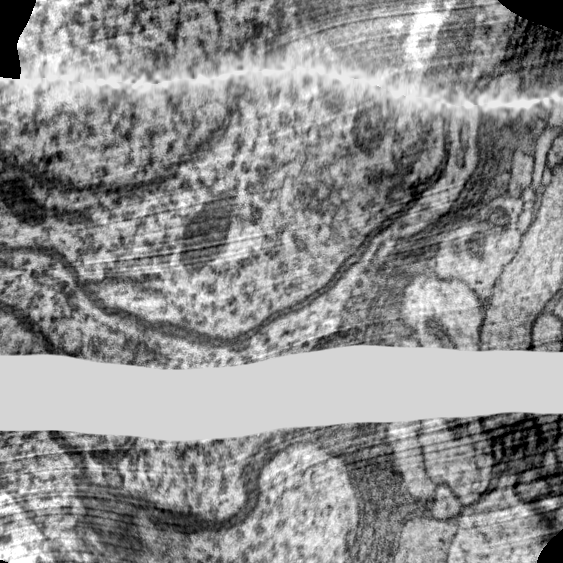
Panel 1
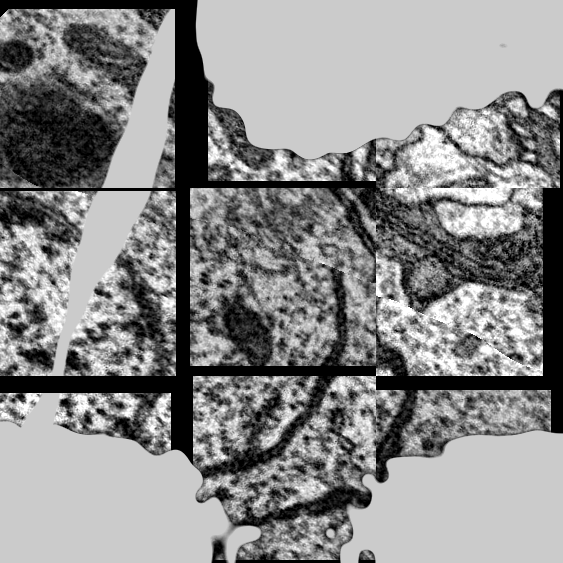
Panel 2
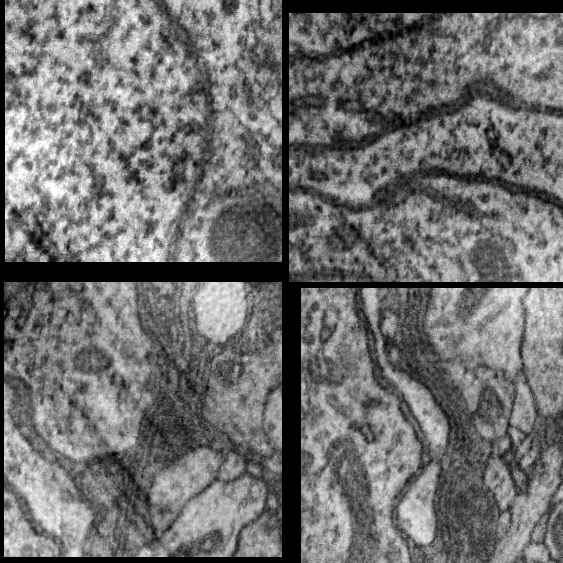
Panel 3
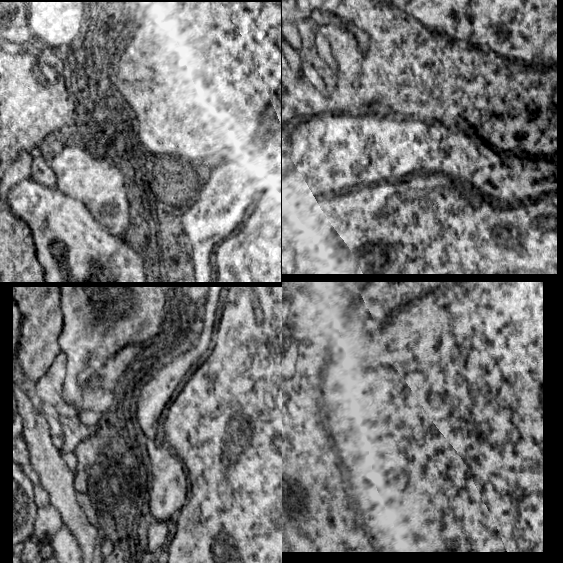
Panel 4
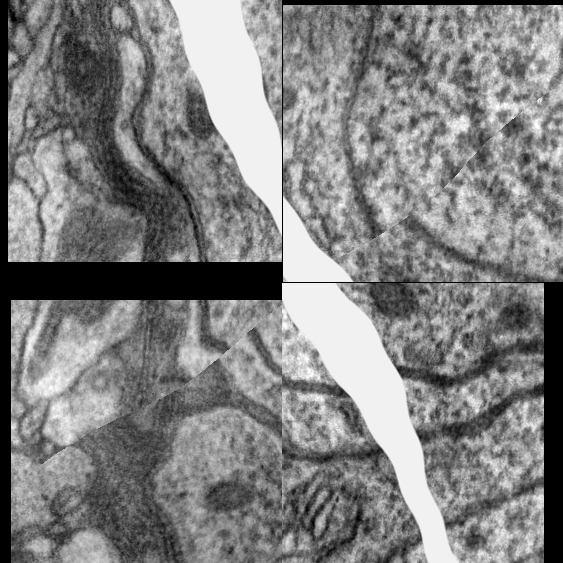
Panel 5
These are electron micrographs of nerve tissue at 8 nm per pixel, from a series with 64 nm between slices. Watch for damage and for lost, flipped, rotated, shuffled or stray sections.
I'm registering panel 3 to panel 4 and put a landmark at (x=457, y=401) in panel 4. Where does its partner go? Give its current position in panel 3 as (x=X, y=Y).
(x=102, y=87)

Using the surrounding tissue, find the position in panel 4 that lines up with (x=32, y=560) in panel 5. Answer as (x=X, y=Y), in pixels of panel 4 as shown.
(x=9, y=19)

